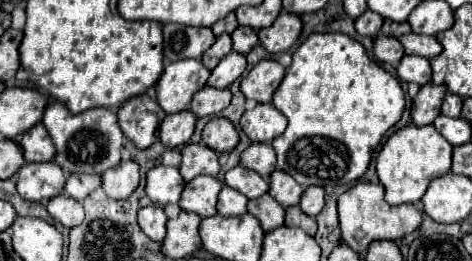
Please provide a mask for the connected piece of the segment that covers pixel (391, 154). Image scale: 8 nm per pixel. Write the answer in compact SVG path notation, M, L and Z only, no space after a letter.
M405 126L389 136L377 156L377 174L385 186L389 204L415 204L423 198L429 182L451 170L453 146L433 126Z

